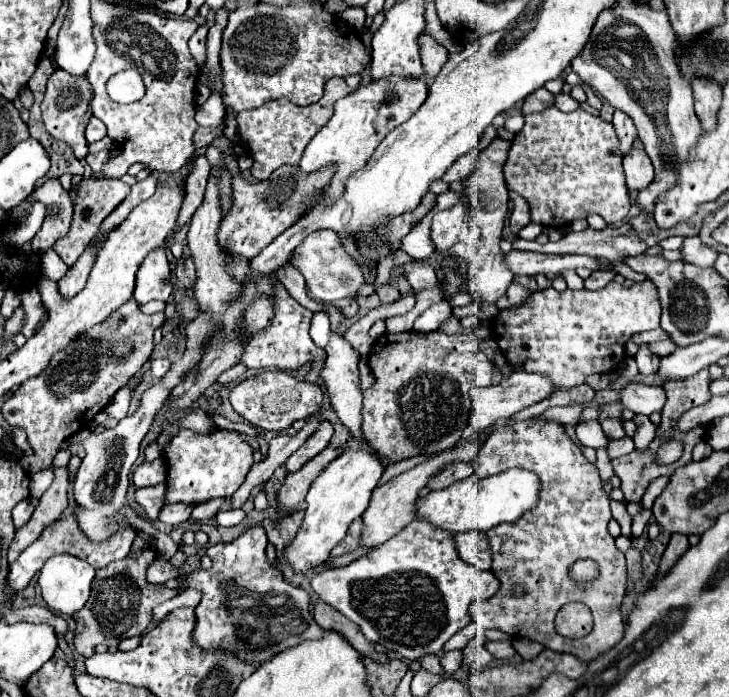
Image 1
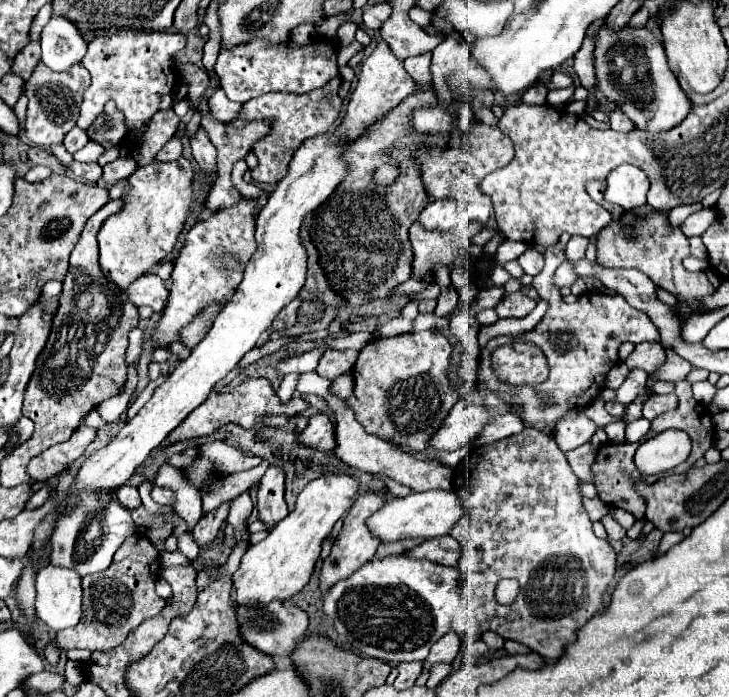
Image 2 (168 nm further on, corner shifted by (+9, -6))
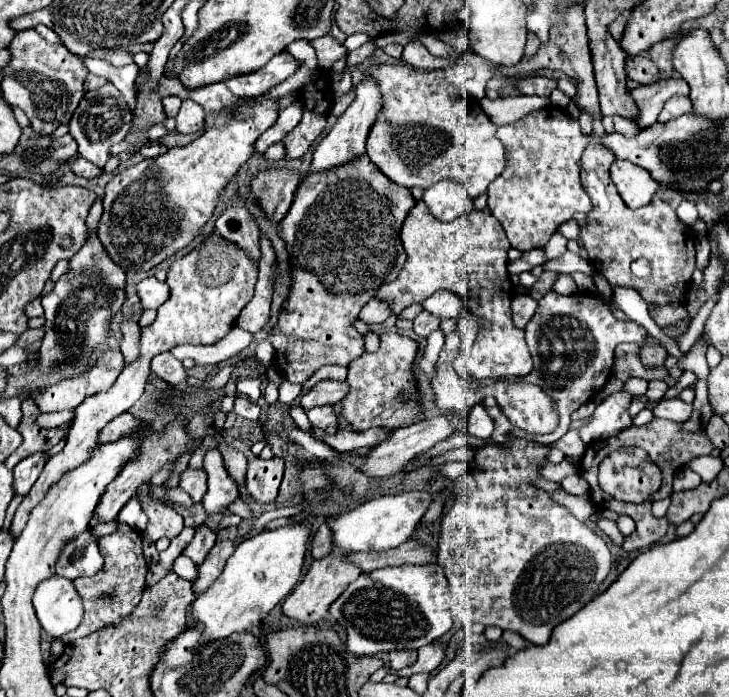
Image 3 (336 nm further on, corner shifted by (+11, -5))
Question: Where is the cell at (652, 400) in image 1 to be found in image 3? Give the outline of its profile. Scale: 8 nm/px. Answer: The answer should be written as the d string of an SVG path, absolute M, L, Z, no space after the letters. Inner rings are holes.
M664 397L662 401L658 401L652 409L654 417L664 417L670 421L686 421L692 415L692 405L684 403L678 397Z

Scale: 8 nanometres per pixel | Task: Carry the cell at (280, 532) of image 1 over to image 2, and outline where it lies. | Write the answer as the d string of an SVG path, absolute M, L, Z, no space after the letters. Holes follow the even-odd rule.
M272 464L262 476L256 494L256 504L258 504L258 518L266 522L270 528L276 526L276 522L280 522L288 514L284 502L284 472L280 466Z

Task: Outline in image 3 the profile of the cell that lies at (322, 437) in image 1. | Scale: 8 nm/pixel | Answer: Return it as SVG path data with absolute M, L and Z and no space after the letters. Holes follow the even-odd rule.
M330 405L324 407L316 407L308 411L308 419L312 423L312 427L318 427L330 435L334 435L338 431L338 419L334 415L334 409Z

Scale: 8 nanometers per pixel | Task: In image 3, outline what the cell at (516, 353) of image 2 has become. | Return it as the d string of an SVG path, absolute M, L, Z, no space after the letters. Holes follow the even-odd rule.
M418 201L416 207L408 213L400 237L408 255L406 265L402 267L396 281L378 289L376 297L386 301L392 313L398 315L404 307L422 303L434 291L456 291L466 301L466 309L470 313L490 321L490 329L480 331L476 345L470 351L468 373L476 379L526 377L532 371L532 355L526 347L524 331L516 329L510 311L512 283L506 271L506 251L510 249L510 243L492 213L488 209L470 211L454 221L442 222L432 217L424 201Z

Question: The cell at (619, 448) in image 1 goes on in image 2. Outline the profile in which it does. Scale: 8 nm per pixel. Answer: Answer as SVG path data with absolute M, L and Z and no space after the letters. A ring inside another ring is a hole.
M646 418L630 422L626 426L626 442L640 442L640 438L646 436L648 430L650 430L650 422Z

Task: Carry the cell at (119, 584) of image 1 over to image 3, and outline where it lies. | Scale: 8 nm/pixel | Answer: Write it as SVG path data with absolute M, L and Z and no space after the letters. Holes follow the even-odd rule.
M120 523L118 531L112 535L104 535L100 539L100 553L104 557L104 567L94 577L80 577L74 581L76 591L80 593L84 601L84 619L82 623L60 637L64 645L92 635L96 629L104 629L108 625L116 625L124 621L124 617L132 615L132 609L136 609L136 603L140 603L140 597L146 589L146 573L148 573L148 561L144 557L142 549L142 533L132 529L130 525Z

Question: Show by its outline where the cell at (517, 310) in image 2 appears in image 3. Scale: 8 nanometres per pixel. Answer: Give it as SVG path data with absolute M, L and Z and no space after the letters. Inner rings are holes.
M516 293L516 295L512 295L510 309L512 309L514 325L524 329L526 323L532 319L534 311L536 311L536 301L530 295L526 295L526 293Z

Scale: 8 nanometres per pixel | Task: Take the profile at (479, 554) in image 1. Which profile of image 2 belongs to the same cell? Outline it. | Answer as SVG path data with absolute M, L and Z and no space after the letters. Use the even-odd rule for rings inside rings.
M440 536L440 538L430 538L426 542L422 542L420 546L404 552L408 558L426 558L430 562L442 564L442 566L456 566L458 564L458 554L460 554L460 546L454 538L450 536Z

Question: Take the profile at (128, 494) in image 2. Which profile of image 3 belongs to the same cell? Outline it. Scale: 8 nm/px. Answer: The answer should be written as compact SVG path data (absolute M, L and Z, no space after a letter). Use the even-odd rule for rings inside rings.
M132 497L132 501L128 501L128 505L122 507L122 511L118 513L118 519L126 525L132 525L140 533L146 529L146 521L148 521L146 513L142 511L142 505L140 505L138 497Z

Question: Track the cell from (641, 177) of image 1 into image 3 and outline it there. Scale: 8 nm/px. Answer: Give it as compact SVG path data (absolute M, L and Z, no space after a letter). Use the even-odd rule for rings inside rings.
M616 159L610 167L610 175L620 197L630 209L648 205L658 191L658 183L650 177L650 173L630 161Z

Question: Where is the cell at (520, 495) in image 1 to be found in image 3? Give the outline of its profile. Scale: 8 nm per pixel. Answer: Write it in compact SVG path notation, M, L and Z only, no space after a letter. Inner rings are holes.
M428 491L382 495L338 517L326 517L326 521L334 531L334 543L344 551L388 551L410 539L416 525L428 511L430 503L432 503L432 495Z

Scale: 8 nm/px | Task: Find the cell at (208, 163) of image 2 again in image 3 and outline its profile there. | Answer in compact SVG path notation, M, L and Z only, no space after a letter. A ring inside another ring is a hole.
M184 99L176 115L176 129L180 133L196 133L204 125L204 115L206 113L198 103L194 103L192 99Z

